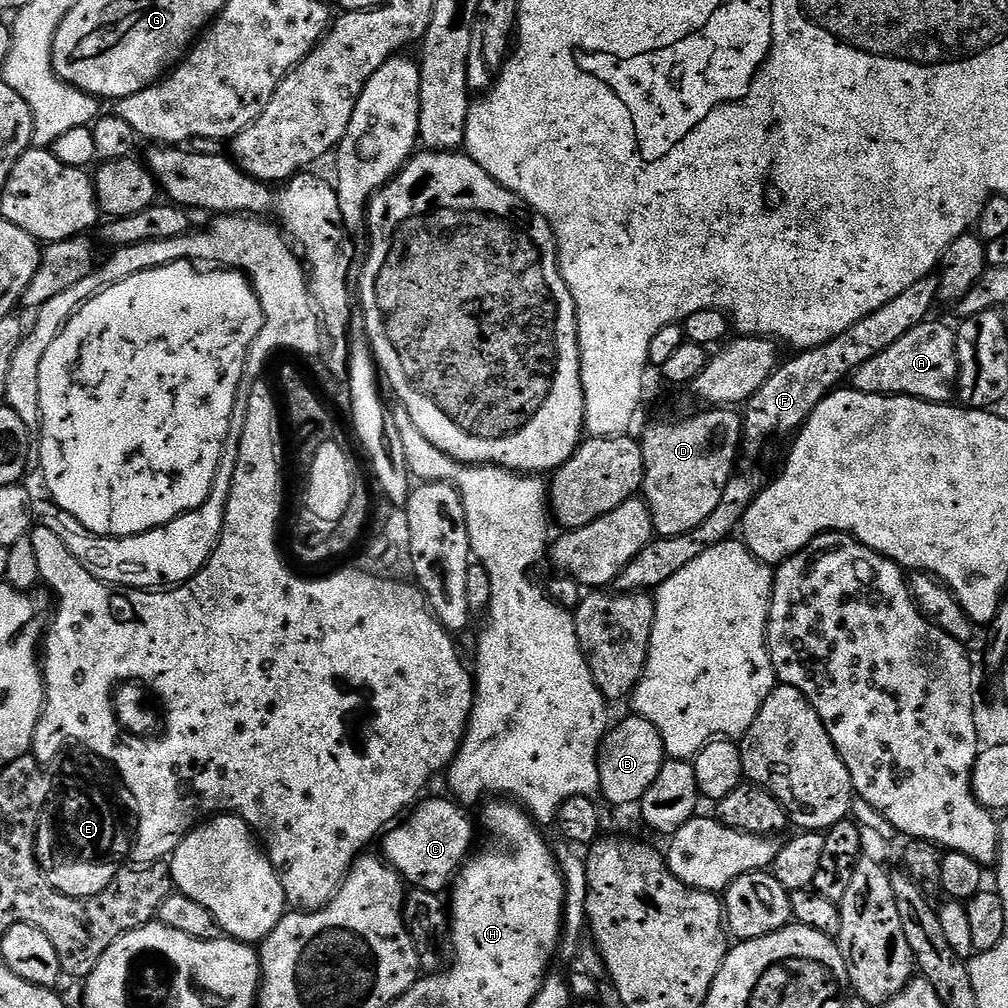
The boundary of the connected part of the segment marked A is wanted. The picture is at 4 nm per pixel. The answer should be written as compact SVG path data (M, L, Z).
M925 322L919 324L910 334L898 338L890 350L882 350L870 362L862 365L850 377L851 387L866 394L885 396L913 396L919 400L929 400L932 404L947 404L953 399L956 387L958 354L956 353L956 333L944 324Z

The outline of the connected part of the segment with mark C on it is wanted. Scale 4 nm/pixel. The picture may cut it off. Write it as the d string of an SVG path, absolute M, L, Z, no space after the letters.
M421 799L411 809L412 817L405 824L397 823L383 837L383 840L385 839L383 859L391 864L392 869L413 889L443 893L443 888L445 887L445 891L453 883L456 873L464 867L473 851L472 820L455 799L447 799Z

